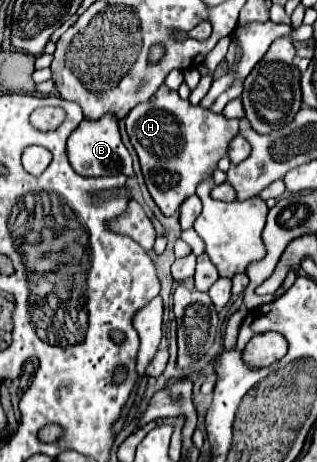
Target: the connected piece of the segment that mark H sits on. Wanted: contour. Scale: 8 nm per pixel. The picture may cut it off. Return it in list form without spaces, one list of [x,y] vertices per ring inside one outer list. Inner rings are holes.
[[[160,85],[148,101],[138,103],[130,111],[126,131],[140,157],[146,187],[166,217],[174,215],[184,199],[194,195],[196,187],[216,171],[218,161],[226,155],[228,143],[238,133],[238,123],[240,119],[228,119],[190,101],[182,101],[166,85]]]

